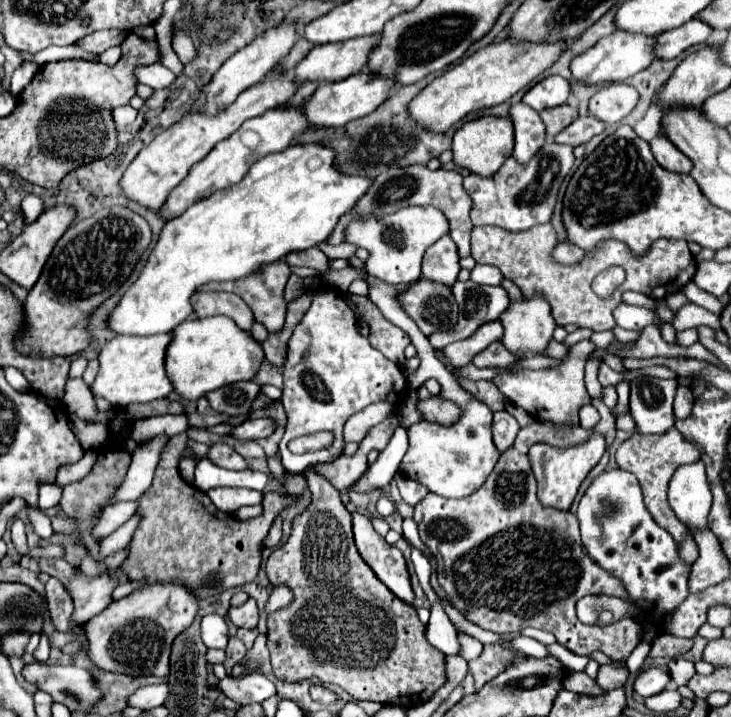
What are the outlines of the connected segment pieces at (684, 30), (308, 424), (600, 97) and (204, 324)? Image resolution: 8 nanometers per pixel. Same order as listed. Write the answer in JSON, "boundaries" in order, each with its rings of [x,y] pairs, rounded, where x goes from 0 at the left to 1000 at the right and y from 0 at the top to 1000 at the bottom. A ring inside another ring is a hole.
{"boundaries":[[[[952,25],[941,28],[941,33],[933,33],[930,39],[919,42],[919,45],[906,45],[903,50],[897,50],[895,78],[900,84],[919,84],[927,75],[933,75],[938,67],[966,59],[971,45],[974,45],[974,39],[969,33],[963,33]]],[[[443,402],[430,413],[421,435],[402,457],[394,477],[394,505],[386,522],[386,563],[394,577],[394,591],[383,614],[383,636],[394,658],[416,658],[421,647],[460,642],[471,628],[471,589],[482,577],[512,561],[531,558],[534,563],[544,563],[558,544],[550,513],[536,508],[536,502],[528,502],[501,471],[487,466],[487,438],[476,430],[468,410],[454,402]],[[432,603],[454,603],[457,616],[449,625],[419,633],[399,633],[394,628],[399,611]]],[[[843,114],[834,120],[821,123],[810,139],[807,139],[807,159],[813,159],[818,167],[829,170],[829,173],[843,173],[851,165],[856,165],[867,148],[873,145],[876,131],[870,128],[870,123],[854,117],[854,114]]],[[[309,441],[252,446],[235,466],[238,471],[227,485],[227,519],[238,547],[257,561],[268,561],[301,538],[345,530],[361,499],[358,483]]]]}

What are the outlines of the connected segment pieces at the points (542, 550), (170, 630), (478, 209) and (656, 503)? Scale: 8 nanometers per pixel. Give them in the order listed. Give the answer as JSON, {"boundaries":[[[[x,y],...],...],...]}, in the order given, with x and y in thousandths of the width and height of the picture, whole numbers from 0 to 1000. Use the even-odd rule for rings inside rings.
{"boundaries":[[[[731,589],[728,594],[714,597],[706,616],[684,633],[684,642],[679,644],[673,661],[646,692],[632,697],[613,697],[588,686],[566,706],[566,725],[572,731],[575,750],[577,756],[585,756],[585,764],[596,775],[599,770],[605,775],[599,789],[599,812],[613,828],[616,840],[657,876],[676,881],[706,881],[720,873],[731,873],[755,881],[769,901],[788,912],[804,915],[821,907],[837,921],[856,921],[876,895],[878,881],[876,870],[867,862],[851,862],[834,873],[802,873],[788,862],[785,845],[802,828],[832,828],[848,831],[854,837],[859,837],[859,831],[845,806],[834,803],[818,787],[813,787],[810,792],[810,781],[799,770],[799,762],[793,756],[788,720],[782,714],[741,709],[733,697],[733,669],[725,658],[722,625],[736,616],[750,616],[755,622],[791,622],[802,616],[802,600],[796,594],[761,597],[744,589]]],[[[211,815],[211,817],[192,820],[192,823],[181,826],[178,831],[170,831],[170,834],[153,840],[142,854],[129,859],[115,873],[115,881],[120,884],[120,895],[123,895],[120,912],[123,912],[126,923],[140,934],[164,937],[164,940],[175,940],[175,943],[227,943],[235,893],[263,870],[268,851],[271,851],[271,837],[252,817]]],[[[750,192],[744,206],[739,206],[739,212],[733,212],[733,218],[728,218],[728,223],[722,229],[717,229],[717,234],[711,234],[711,229],[706,229],[706,220],[698,218],[689,226],[689,232],[668,251],[659,251],[659,245],[654,245],[654,243],[640,243],[635,248],[635,262],[648,282],[648,307],[646,310],[654,315],[657,312],[684,315],[698,324],[711,324],[711,321],[722,321],[736,312],[747,312],[755,301],[763,262],[766,262],[769,251],[774,248],[774,243],[780,240],[782,229],[785,229],[785,206],[777,206],[774,201],[761,201],[758,192]],[[741,220],[758,223],[763,229],[758,248],[750,248],[744,254],[739,251]]],[[[919,594],[906,608],[878,608],[878,605],[862,608],[845,625],[841,642],[851,656],[865,658],[876,669],[876,678],[878,678],[878,686],[881,686],[881,703],[884,703],[886,714],[895,720],[897,728],[903,728],[903,734],[908,739],[922,745],[922,750],[925,750],[925,756],[930,762],[930,775],[941,787],[947,787],[955,778],[955,762],[952,762],[949,748],[944,745],[944,739],[922,720],[922,714],[919,714],[919,709],[914,703],[914,672],[919,667],[919,658],[930,647],[949,647],[952,642],[958,642],[955,625],[947,616],[936,614],[936,608],[927,603],[927,597]]]]}

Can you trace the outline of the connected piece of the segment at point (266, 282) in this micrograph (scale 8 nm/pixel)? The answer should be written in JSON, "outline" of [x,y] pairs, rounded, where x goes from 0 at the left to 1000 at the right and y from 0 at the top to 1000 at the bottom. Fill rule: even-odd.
{"outline":[[[383,363],[378,368],[367,368],[364,374],[358,374],[353,382],[347,385],[339,385],[337,391],[320,391],[320,393],[295,393],[295,396],[285,396],[285,399],[276,399],[274,404],[306,404],[306,407],[320,407],[326,410],[339,427],[342,432],[347,435],[347,446],[361,452],[364,460],[369,466],[378,466],[386,460],[389,455],[389,446],[391,446],[391,418],[389,418],[389,399],[391,399],[391,391],[397,385],[397,371],[391,368],[391,363]]]}

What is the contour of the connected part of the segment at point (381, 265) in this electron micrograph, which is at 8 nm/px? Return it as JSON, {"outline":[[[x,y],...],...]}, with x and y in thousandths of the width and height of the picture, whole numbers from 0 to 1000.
{"outline":[[[558,287],[544,293],[542,298],[523,304],[503,304],[492,310],[479,310],[473,318],[473,338],[487,340],[490,346],[501,346],[506,360],[501,363],[503,382],[531,393],[531,396],[553,396],[572,391],[577,385],[575,368],[585,343],[591,343],[602,329],[616,324],[613,304],[591,287]]]}

